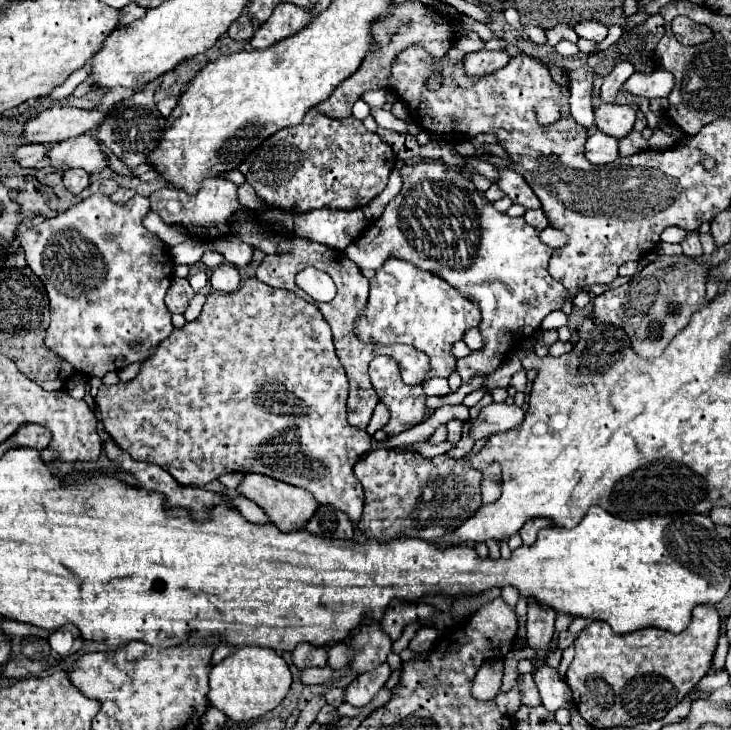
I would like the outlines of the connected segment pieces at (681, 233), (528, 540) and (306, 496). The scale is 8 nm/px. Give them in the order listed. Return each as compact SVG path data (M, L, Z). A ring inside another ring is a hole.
M667 228L663 234L661 234L661 240L663 242L675 242L675 244L679 244L683 238L687 236L687 232L685 230L681 230L681 228Z
M533 518L533 520L527 520L525 524L523 524L523 528L521 528L521 538L523 538L523 544L525 546L531 546L533 542L535 542L535 538L537 538L537 532L541 530L541 528L549 528L553 524L553 520L547 520L547 518Z
M249 472L243 476L241 484L237 486L237 492L243 494L245 498L253 500L259 508L263 508L263 512L269 516L269 520L281 530L281 532L291 532L291 530L297 530L297 528L303 528L309 520L309 516L313 516L313 512L317 510L319 502L303 488L297 488L297 486L291 486L291 484L285 484L281 480L275 480L271 476L263 476L263 474L255 474L255 472Z

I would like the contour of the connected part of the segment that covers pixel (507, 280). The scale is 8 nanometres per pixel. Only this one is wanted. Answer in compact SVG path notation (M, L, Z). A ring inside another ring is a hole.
M415 162L405 164L399 170L403 178L401 192L385 206L385 212L379 220L371 222L367 230L345 248L349 260L353 260L359 268L381 268L381 264L389 256L397 256L407 260L427 272L433 272L447 280L453 288L467 294L481 306L483 318L479 324L479 332L485 340L485 348L471 352L467 358L457 360L457 372L465 384L475 376L487 376L495 372L505 358L519 344L519 338L529 330L537 330L541 320L563 306L567 298L567 290L549 276L547 264L553 254L553 248L541 242L539 232L529 226L523 218L511 218L505 212L497 212L493 204L479 192L471 180L467 180L459 170L445 166L443 162Z

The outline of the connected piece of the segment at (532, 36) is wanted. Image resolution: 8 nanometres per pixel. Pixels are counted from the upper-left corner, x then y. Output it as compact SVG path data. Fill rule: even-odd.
M523 26L521 32L523 32L529 40L533 40L535 44L545 44L545 42L547 42L545 32L543 32L541 28L537 28L537 26Z

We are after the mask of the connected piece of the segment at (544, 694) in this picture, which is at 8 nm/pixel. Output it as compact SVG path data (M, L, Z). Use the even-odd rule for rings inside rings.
M541 666L541 668L535 670L533 676L535 676L535 684L539 688L539 694L541 694L541 704L549 712L571 706L571 690L559 678L557 670L553 670L549 666Z

